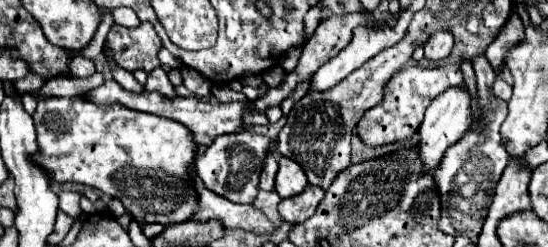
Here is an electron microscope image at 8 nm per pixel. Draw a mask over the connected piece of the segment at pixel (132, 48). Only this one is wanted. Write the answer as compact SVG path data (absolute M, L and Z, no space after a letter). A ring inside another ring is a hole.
M143 22L139 28L123 28L115 24L109 30L107 46L117 64L129 72L135 72L137 68L151 72L159 66L157 52L161 50L161 40L149 22Z

